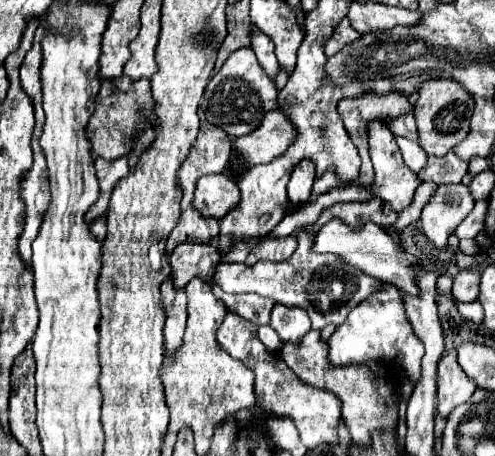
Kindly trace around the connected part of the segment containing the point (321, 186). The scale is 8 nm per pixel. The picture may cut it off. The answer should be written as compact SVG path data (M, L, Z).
M331 177L331 179L319 179L319 181L315 183L315 197L321 195L321 193L331 191L331 189L335 189L335 187L343 187L343 185L339 185L339 181L335 181L335 177Z

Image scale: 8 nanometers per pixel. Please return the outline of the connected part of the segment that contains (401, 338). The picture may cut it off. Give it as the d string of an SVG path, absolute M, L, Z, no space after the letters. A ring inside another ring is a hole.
M381 285L369 299L359 303L347 317L343 325L335 329L335 333L327 341L329 345L329 363L335 367L355 365L369 361L369 367L375 375L387 377L385 359L389 359L389 367L393 371L401 371L415 385L419 381L419 365L421 365L421 341L415 337L405 313L403 299L397 287Z

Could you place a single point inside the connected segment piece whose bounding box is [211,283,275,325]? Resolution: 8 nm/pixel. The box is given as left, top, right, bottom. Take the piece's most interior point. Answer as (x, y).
(256, 309)

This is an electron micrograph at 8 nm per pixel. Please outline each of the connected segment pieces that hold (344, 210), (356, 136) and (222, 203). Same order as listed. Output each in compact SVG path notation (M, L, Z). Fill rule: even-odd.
M377 197L369 199L369 201L349 201L349 203L335 203L333 207L325 209L317 221L315 227L309 229L317 229L323 221L329 221L331 217L341 217L343 221L347 221L351 227L359 227L365 221L375 221L377 225L395 225L397 227L397 213L385 203L379 201Z
M367 93L363 97L355 99L343 99L337 105L337 111L343 119L343 125L357 147L361 155L361 175L359 183L363 187L369 187L373 181L373 169L371 169L371 159L369 159L369 149L367 149L367 133L363 133L365 125L369 119L389 119L397 117L401 113L411 111L413 107L407 103L407 97L401 93L387 93L387 95L377 95L377 93Z
M229 173L203 175L197 179L193 207L201 211L205 217L223 217L227 209L233 209L239 201L237 181Z

